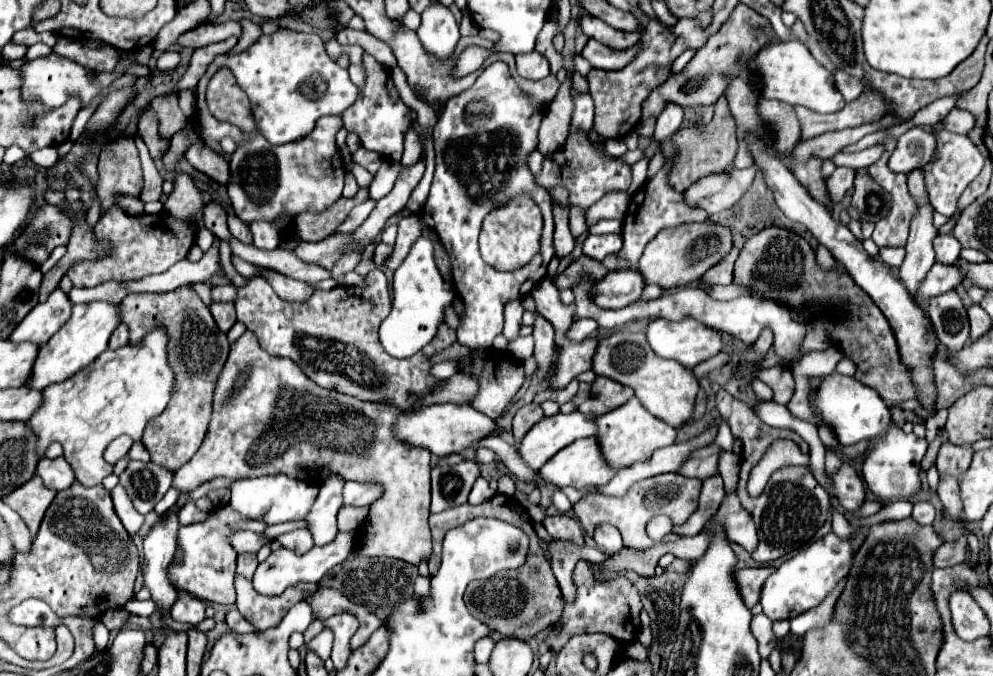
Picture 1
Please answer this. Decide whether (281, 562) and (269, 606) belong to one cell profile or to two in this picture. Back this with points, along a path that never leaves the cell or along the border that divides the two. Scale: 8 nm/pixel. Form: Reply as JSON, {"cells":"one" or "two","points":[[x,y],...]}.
{"cells":"two","points":[[252,581],[253,587],[261,595],[265,596],[280,596],[287,588],[294,587],[298,584],[318,584]]}

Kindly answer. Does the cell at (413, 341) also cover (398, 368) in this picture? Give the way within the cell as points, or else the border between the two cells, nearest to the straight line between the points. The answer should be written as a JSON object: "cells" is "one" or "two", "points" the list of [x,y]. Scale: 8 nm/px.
{"cells":"two","points":[[391,296],[391,312],[381,323],[378,332],[380,342],[389,355],[399,359],[412,357],[431,343],[437,336],[440,326],[445,324]]}

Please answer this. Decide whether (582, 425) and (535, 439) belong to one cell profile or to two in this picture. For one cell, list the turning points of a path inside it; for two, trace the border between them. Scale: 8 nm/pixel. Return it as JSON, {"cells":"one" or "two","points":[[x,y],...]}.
{"cells":"one","points":[[548,435]]}

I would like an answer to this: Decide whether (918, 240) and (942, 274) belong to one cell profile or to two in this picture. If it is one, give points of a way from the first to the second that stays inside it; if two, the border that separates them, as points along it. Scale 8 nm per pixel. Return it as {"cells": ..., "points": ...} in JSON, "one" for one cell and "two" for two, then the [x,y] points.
{"cells":"two","points":[[925,303],[920,300],[919,289],[927,273],[929,273],[929,269],[936,262]]}

